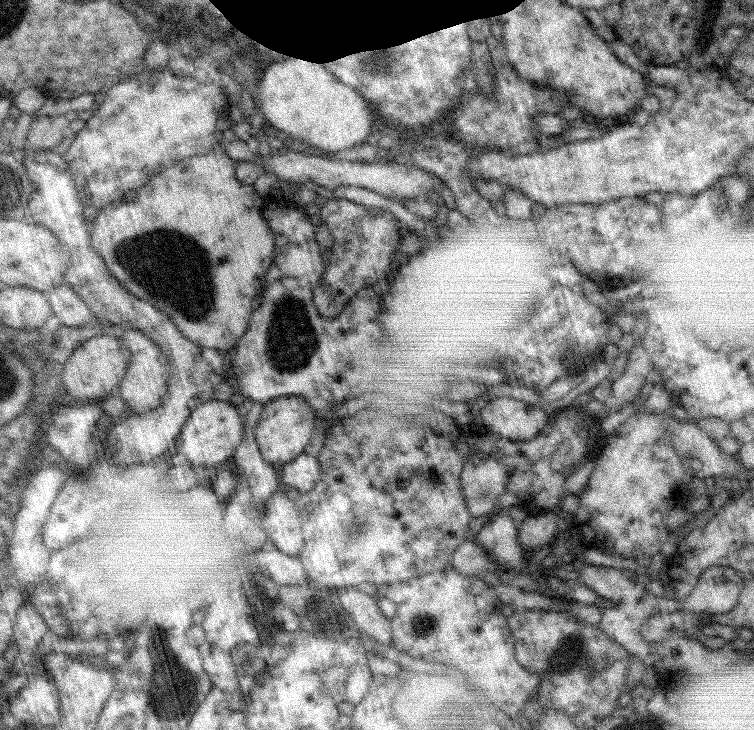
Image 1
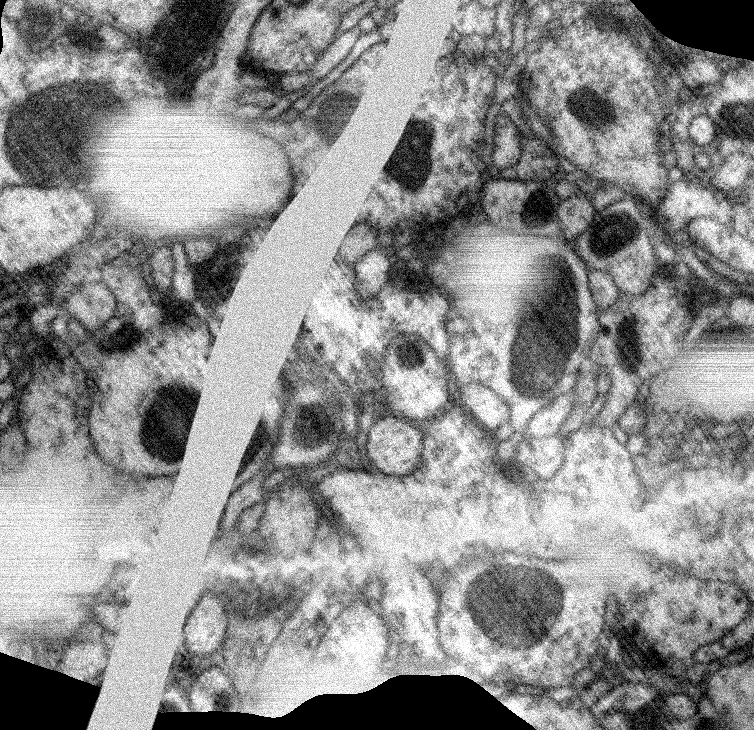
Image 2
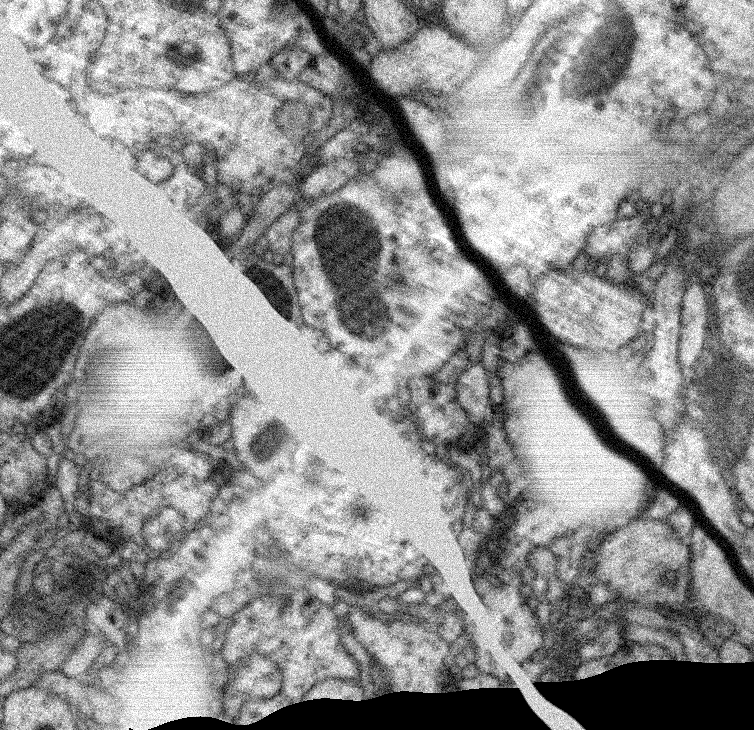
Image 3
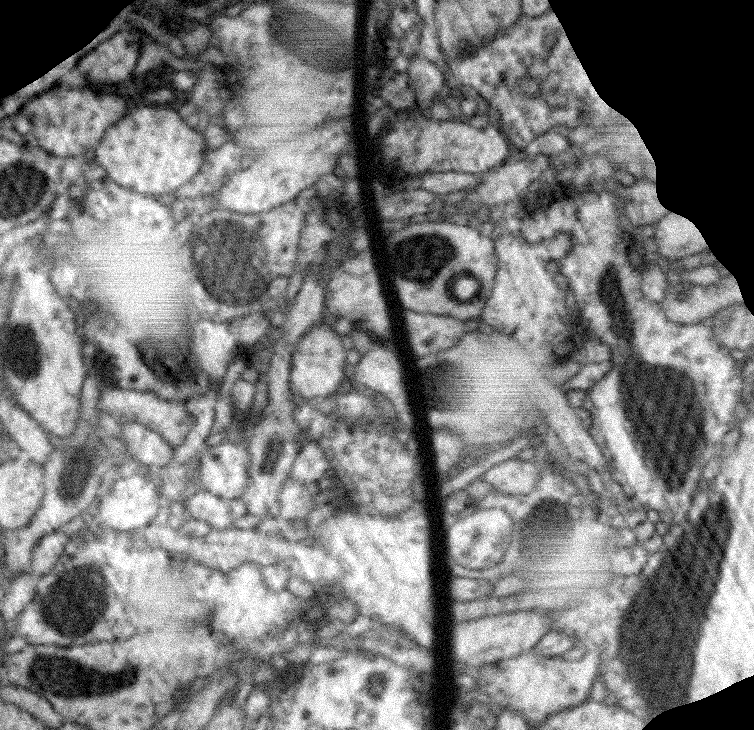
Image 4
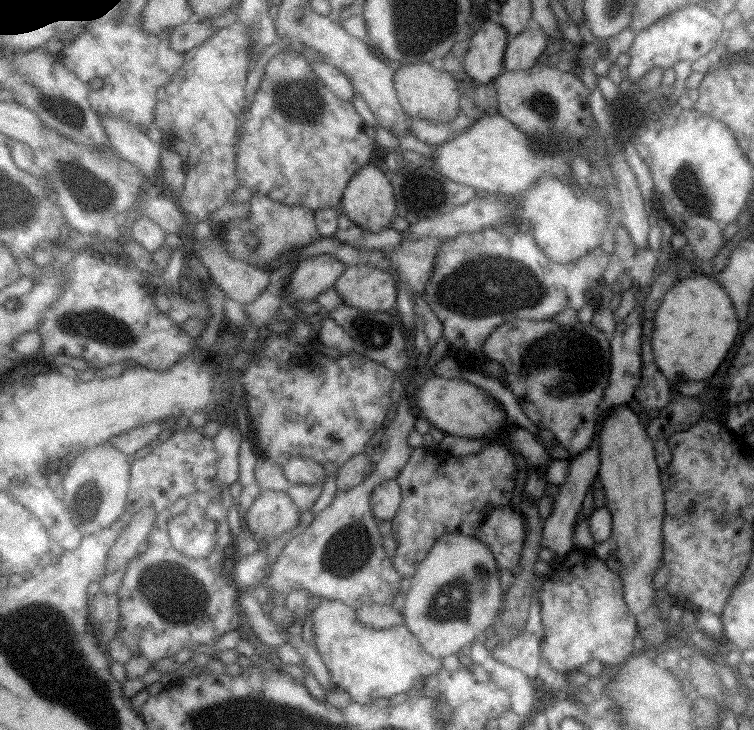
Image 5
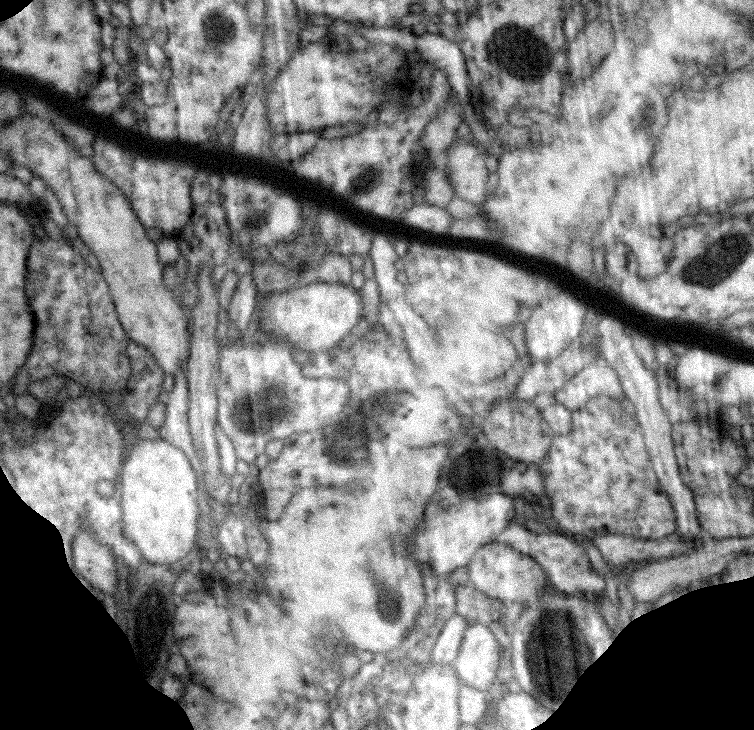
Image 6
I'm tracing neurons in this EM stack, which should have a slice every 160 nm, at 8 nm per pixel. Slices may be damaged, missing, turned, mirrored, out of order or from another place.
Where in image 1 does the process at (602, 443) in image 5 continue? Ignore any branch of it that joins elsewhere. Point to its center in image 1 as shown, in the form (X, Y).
(685, 151)

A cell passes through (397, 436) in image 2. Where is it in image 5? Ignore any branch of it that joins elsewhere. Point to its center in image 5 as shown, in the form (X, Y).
(371, 201)

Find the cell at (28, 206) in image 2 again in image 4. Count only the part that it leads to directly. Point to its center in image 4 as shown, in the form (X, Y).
(152, 151)

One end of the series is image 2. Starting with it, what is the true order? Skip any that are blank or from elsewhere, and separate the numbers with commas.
2, 3, 1, 6, 5, 4

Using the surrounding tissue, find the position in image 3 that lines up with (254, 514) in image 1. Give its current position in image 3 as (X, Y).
(364, 132)

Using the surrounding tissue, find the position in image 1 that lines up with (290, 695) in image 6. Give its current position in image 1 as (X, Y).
(79, 129)

